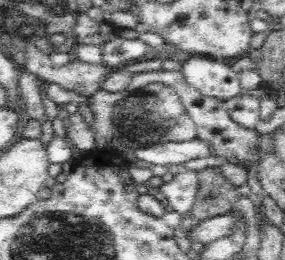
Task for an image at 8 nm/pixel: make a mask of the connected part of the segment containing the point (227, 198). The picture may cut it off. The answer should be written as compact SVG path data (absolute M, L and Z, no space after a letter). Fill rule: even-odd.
M220 167L199 171L199 187L194 206L181 216L180 226L184 232L192 230L206 218L227 213L235 206L238 194L222 174Z

